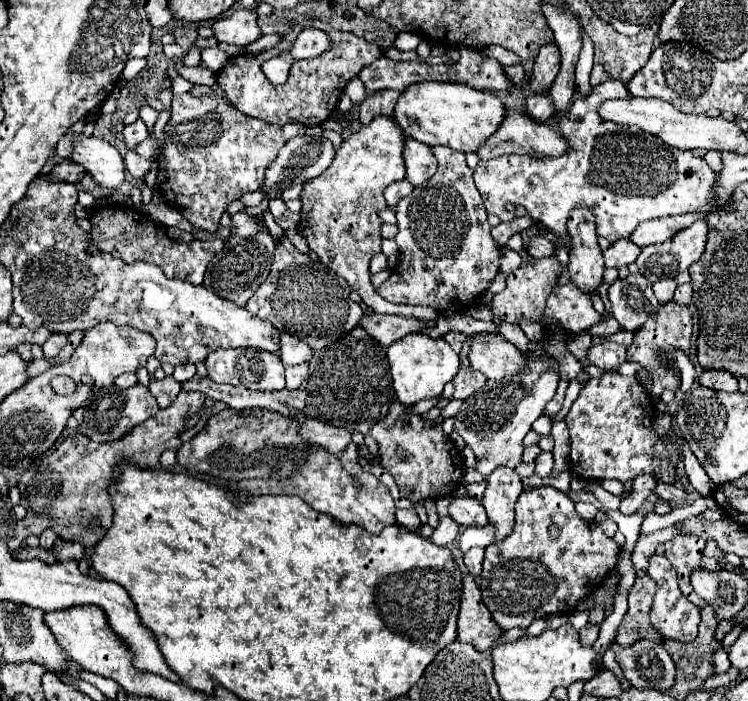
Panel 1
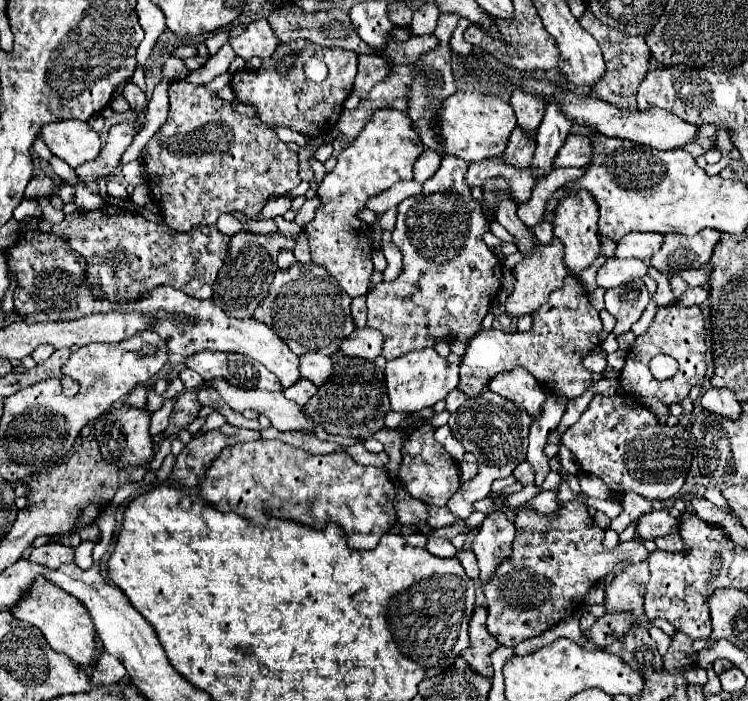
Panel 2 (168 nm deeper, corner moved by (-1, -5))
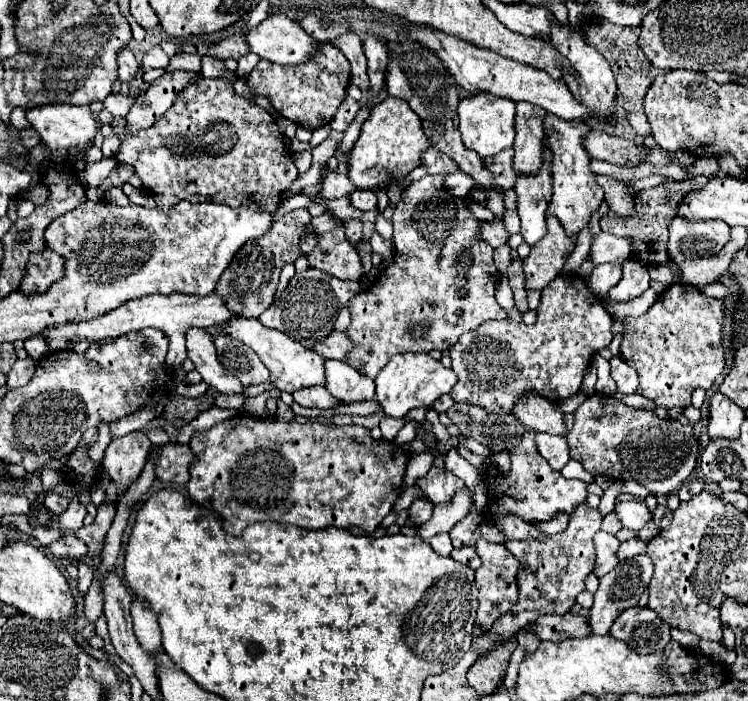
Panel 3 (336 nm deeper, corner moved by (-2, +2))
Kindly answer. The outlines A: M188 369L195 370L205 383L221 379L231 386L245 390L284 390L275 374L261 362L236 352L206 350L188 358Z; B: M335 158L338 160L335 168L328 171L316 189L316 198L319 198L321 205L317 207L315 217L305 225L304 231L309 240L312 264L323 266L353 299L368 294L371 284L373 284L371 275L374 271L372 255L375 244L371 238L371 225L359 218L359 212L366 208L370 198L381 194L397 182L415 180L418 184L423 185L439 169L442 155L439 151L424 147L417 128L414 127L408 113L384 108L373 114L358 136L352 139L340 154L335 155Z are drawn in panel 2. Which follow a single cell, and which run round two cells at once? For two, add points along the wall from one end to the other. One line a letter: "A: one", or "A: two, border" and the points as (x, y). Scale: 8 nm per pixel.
A: one
B: two, border (424, 147), (413, 162), (412, 179)

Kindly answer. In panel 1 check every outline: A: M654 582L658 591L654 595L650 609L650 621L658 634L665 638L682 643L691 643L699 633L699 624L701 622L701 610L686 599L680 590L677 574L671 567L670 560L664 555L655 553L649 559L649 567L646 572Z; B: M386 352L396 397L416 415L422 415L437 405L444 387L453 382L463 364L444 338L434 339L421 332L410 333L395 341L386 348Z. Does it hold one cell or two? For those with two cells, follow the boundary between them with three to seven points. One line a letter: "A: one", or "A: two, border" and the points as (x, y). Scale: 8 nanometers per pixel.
A: one
B: two, border (438, 398), (427, 397), (408, 407)

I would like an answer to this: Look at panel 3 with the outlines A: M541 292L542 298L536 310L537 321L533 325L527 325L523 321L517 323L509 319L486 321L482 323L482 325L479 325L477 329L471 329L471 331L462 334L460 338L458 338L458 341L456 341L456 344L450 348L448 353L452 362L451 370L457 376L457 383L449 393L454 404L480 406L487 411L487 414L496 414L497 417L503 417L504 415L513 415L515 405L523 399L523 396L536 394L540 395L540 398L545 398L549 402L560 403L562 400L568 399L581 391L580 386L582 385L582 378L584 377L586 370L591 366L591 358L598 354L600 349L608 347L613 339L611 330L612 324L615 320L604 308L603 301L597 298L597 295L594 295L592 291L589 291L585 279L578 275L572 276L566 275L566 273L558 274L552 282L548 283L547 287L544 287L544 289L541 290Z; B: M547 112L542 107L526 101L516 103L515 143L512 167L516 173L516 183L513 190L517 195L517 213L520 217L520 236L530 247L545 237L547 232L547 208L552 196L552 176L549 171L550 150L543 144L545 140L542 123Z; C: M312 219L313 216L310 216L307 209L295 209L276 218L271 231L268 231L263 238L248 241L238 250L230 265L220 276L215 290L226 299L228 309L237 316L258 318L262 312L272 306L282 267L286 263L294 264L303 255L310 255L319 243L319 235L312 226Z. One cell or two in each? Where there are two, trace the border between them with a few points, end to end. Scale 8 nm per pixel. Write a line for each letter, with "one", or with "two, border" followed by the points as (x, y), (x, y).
A: one
B: two, border (544, 145), (542, 147), (542, 161), (539, 171), (533, 176), (517, 176)
C: one

